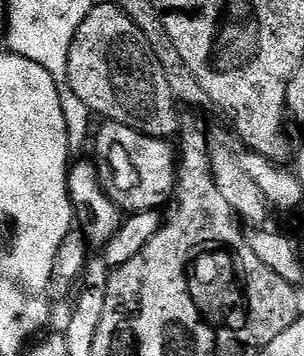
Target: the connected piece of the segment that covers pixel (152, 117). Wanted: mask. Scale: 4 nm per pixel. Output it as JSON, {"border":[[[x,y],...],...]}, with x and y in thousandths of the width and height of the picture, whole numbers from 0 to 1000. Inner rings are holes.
{"border":[[[247,96],[230,121],[217,239],[319,331],[401,346],[484,385],[566,390],[582,382],[599,337],[595,320],[579,320],[586,287],[474,104],[260,104]]]}

